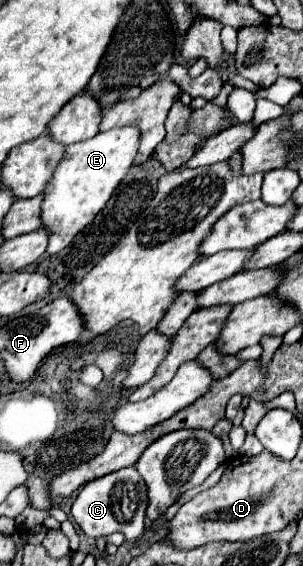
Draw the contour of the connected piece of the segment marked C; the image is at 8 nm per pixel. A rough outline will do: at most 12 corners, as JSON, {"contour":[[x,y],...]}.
{"contour":[[130,466],[84,484],[72,516],[90,538],[144,532],[148,486]]}

